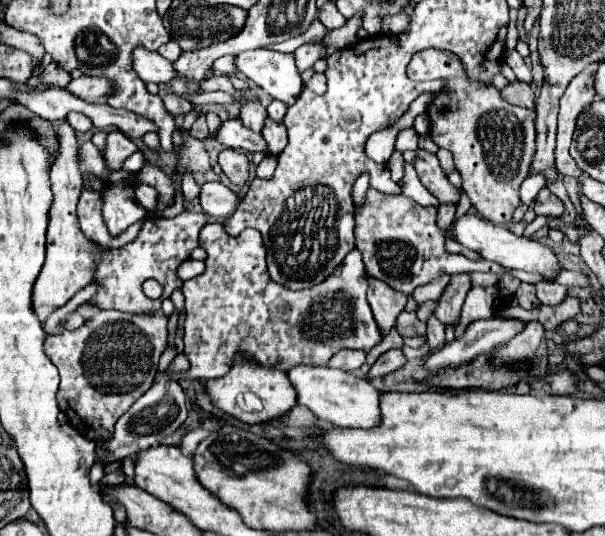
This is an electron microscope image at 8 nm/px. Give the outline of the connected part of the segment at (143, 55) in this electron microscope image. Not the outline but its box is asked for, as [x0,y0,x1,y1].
[132,46,176,84]

